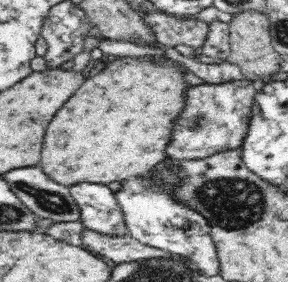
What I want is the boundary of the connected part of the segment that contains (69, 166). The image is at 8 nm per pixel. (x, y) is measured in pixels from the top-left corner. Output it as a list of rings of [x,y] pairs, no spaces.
[[[153,56],[112,59],[107,68],[85,80],[85,84],[67,100],[67,104],[51,120],[45,138],[39,166],[49,179],[64,187],[81,183],[106,185],[151,172],[167,157],[165,148],[171,140],[173,120],[183,108],[183,92],[190,86],[183,73],[171,63],[159,63]]]

